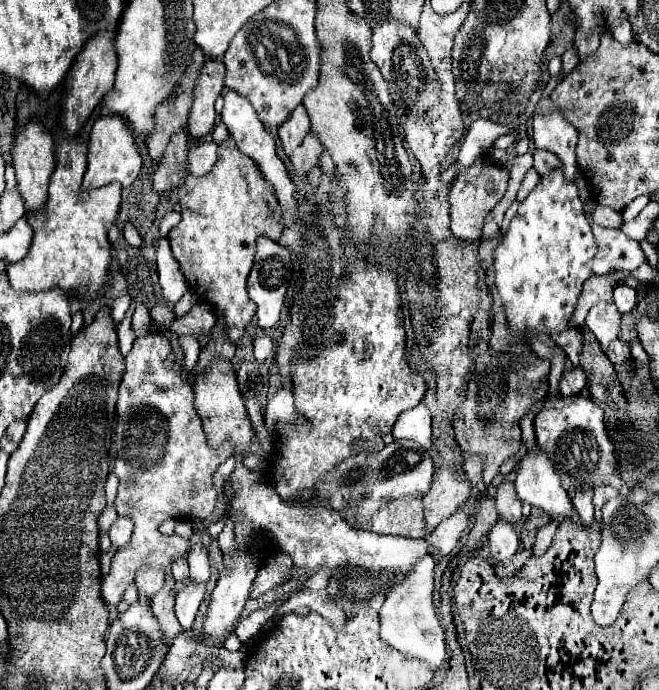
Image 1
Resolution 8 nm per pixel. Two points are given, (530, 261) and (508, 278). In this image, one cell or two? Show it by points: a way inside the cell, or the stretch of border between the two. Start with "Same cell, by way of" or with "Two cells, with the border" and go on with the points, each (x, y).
Same cell, by way of (519, 270)

